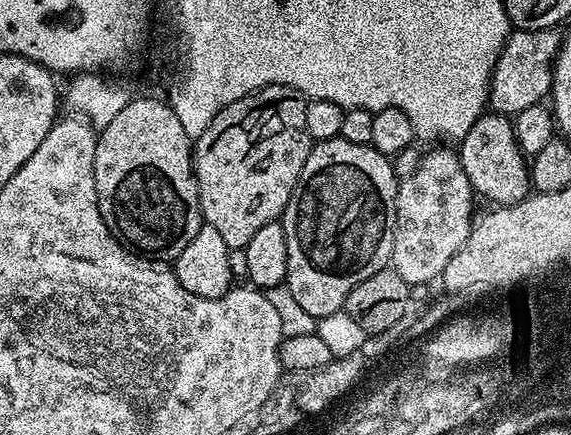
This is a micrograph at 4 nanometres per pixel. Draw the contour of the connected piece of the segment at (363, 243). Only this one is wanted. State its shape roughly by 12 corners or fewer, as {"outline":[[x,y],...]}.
{"outline":[[312,145],[281,219],[285,290],[344,309],[390,263],[392,159]]}

